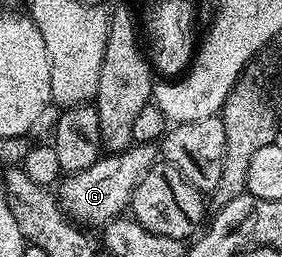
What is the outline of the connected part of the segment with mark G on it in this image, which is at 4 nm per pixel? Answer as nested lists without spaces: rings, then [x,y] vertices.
[[[134,144],[127,150],[109,152],[83,172],[65,174],[60,179],[59,201],[62,210],[82,228],[104,227],[106,222],[124,215],[130,209],[133,193],[151,167],[158,161],[159,150],[153,144]]]

